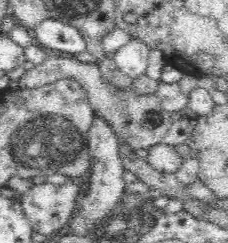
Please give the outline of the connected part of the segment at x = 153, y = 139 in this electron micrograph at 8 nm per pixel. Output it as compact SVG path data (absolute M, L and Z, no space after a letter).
M50 53L42 62L28 69L18 80L20 88L40 88L47 84L69 78L80 83L86 89L88 100L96 114L111 122L113 130L119 139L124 139L126 145L136 149L149 149L155 144L162 143L164 136L172 127L173 119L171 114L162 109L161 100L156 94L136 94L132 88L130 90L120 90L113 88L102 80L101 70L97 64L84 63L72 58L63 58L60 53Z

